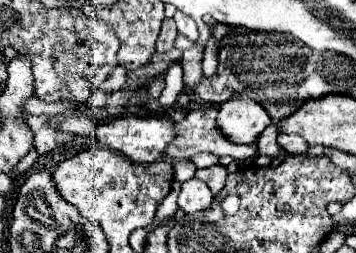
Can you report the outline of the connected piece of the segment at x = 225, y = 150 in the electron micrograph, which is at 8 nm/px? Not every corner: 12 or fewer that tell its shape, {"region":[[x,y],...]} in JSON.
{"region":[[217,108],[187,112],[163,160],[189,160],[199,152],[245,162],[255,144],[225,140]]}

